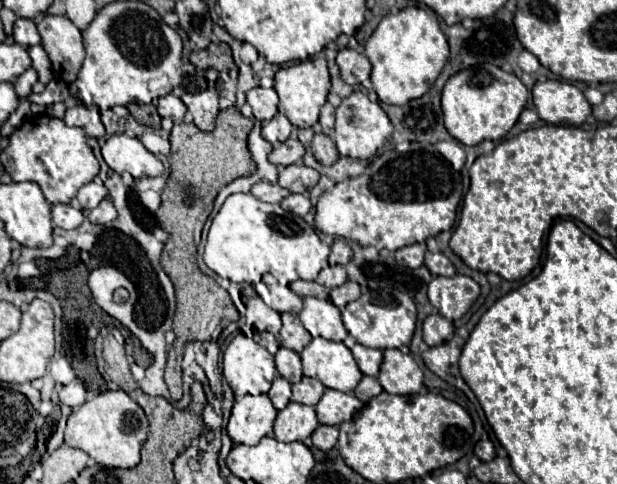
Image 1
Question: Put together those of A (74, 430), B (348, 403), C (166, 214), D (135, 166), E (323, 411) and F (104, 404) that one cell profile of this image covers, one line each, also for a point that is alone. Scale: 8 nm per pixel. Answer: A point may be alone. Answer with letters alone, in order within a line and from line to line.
A F
B E
C
D

